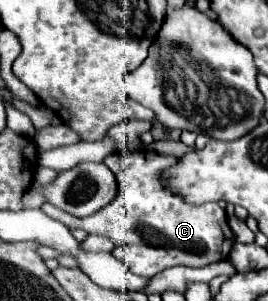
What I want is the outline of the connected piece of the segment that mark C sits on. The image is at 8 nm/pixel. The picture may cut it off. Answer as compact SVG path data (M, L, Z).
M117 150L103 162L117 178L117 196L107 206L85 218L71 216L47 202L41 206L41 210L47 216L63 222L69 230L81 228L87 234L107 236L113 240L115 246L123 246L127 250L129 270L139 276L153 278L157 272L171 266L201 268L211 262L221 262L229 256L235 234L229 228L225 208L221 208L219 204L189 206L169 190L161 188L159 172L175 164L177 157L147 150Z

